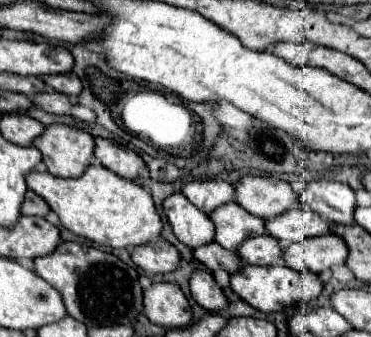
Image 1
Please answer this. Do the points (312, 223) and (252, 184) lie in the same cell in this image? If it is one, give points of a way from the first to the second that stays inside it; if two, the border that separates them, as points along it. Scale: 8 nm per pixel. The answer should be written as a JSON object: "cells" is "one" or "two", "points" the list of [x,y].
{"cells":"two","points":[[266,222],[271,221],[272,218],[279,217],[279,215],[294,209],[300,204]]}

